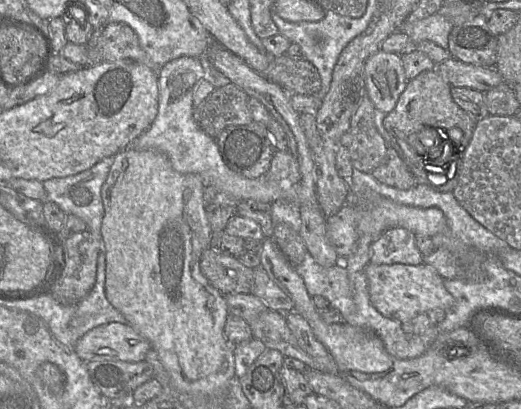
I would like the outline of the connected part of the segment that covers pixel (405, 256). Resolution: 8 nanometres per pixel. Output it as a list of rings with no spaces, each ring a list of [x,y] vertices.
[[[389,228],[371,246],[370,263],[379,265],[421,265],[424,256],[416,245],[416,236],[405,228]]]

